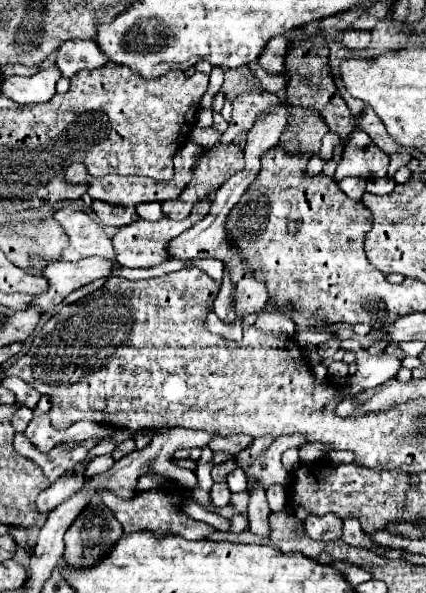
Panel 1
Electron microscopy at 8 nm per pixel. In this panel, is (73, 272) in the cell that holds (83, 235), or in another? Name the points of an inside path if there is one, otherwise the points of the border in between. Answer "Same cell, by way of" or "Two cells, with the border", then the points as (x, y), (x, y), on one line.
Two cells, with the border (59, 260), (65, 262), (76, 262), (91, 256), (98, 256), (101, 257), (103, 260), (115, 262)

